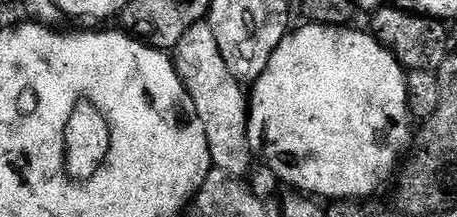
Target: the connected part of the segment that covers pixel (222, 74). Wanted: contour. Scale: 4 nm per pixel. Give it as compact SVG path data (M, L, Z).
M209 23L192 25L180 38L176 49L176 67L186 86L187 94L193 98L196 110L202 115L212 149L211 165L215 169L223 168L221 171L225 175L245 177L251 171L250 152L246 149L248 96L247 93L242 93L243 85L225 65L216 44L216 35L210 29Z

